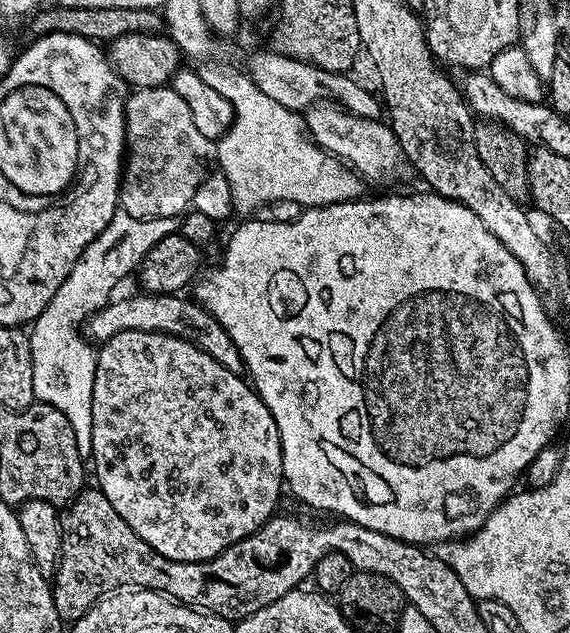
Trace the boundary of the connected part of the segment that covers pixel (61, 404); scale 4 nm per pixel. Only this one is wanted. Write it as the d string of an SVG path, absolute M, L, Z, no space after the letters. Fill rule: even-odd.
M124 213L115 215L113 221L109 221L109 229L105 229L105 233L101 233L101 237L97 237L89 249L85 249L79 264L73 273L69 273L69 281L65 281L57 297L53 297L49 309L45 309L42 317L33 324L30 337L35 398L38 402L53 405L53 409L61 409L61 413L69 417L69 425L73 425L73 433L77 433L79 448L85 457L90 456L93 445L93 385L99 357L96 348L88 342L80 328L91 316L106 309L108 303L112 302L114 295L111 294L118 289L119 282L126 275L134 276L154 247L176 234L180 227L178 218L134 220Z

